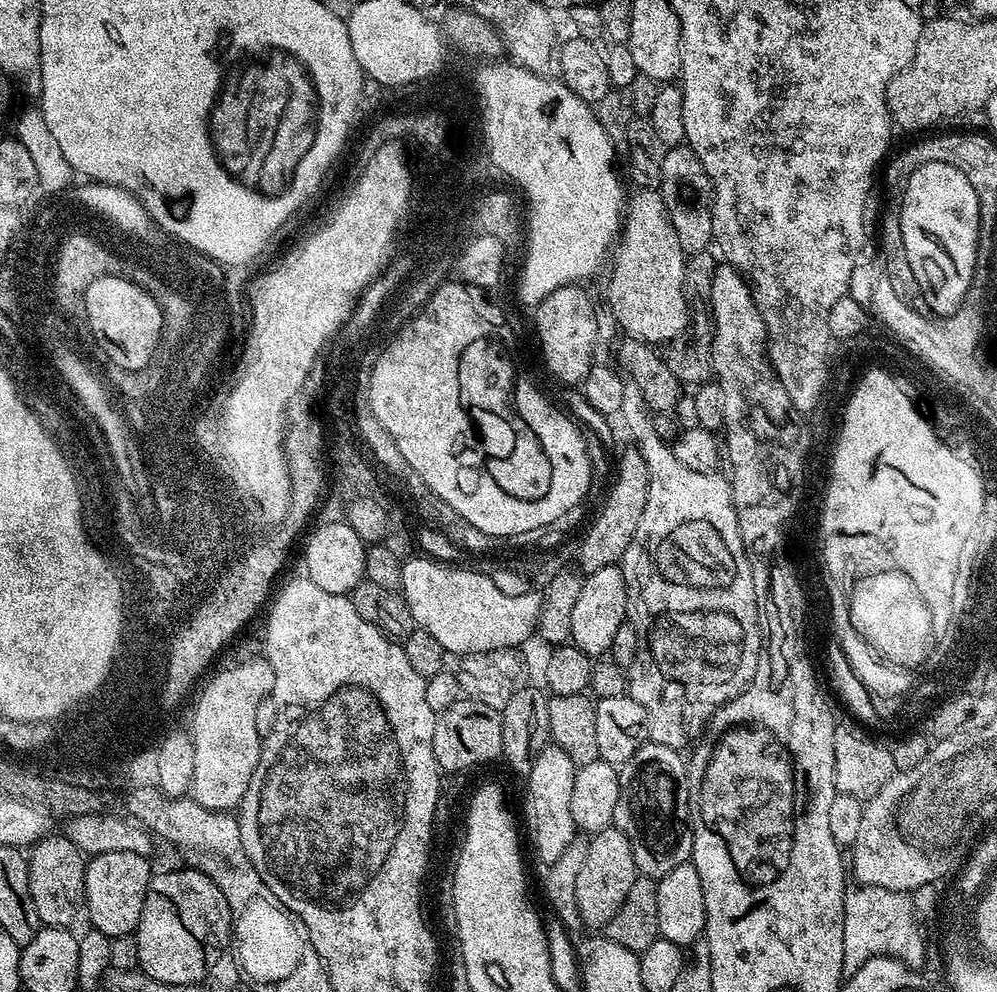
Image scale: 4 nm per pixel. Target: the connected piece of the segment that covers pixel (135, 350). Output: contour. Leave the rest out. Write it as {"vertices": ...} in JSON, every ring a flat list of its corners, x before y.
{"vertices":[[100,277,90,283,84,298,89,328,100,347,118,366,138,371,151,362,160,347,163,320,159,304,147,290,116,277]]}

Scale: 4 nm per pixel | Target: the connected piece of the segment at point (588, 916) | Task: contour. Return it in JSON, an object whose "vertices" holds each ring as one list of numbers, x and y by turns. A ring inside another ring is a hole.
{"vertices":[[614,826,603,828,589,839,586,862,578,874,578,914,581,925,588,930,600,930,614,918,618,906,626,902,626,893,634,886,638,873,634,862,634,850,630,850,630,838]]}

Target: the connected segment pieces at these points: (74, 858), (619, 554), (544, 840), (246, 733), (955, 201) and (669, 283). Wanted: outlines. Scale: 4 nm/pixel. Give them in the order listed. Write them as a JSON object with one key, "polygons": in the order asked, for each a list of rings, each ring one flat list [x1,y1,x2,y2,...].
{"polygons":[[[49,834,31,845,30,851,27,853,28,858,28,873,30,874,30,898,34,898,34,910,38,910,38,918,40,919,41,925,49,928,68,928,71,925,71,920,76,915,81,915,82,909,84,908,84,866,86,863,86,857,81,852,78,846,74,846,74,842,70,842,67,836,63,834]],[[635,447,628,449,620,456,620,465,616,468,616,481,596,516,596,524,588,528,584,541,580,544,581,573,602,570,602,566,619,565,624,559,626,546,634,538,634,530,638,530,638,522,642,522,643,511,646,510,646,494,648,493,648,467,642,454]],[[549,743,542,751,535,753,532,768,528,771,524,788,524,820,528,823,528,836,532,839,532,848,544,866,558,862,562,850,578,834,574,814,570,814,570,797,574,790,574,774,578,765,570,762,566,750,557,744]],[[244,658,233,668,220,672,200,692,196,700,196,709,192,712,192,730,194,768,190,792,200,803,215,808,218,812,231,813,239,809,242,798,250,786,250,778,260,761,262,737,258,734,258,725,254,722,258,714,258,702,269,699,274,686,274,670,270,662,263,658]],[[926,162,922,166,918,166,908,176,906,183,903,185,902,206,900,210,902,242,905,243,906,258,909,259,910,270,913,271,912,280,914,284,920,287,920,292,924,295,924,300,928,303,927,311,935,314,937,317,948,317,963,306,964,300,967,298,967,291,970,290,971,279,974,278,975,272,975,254,978,250,979,242,979,198,980,196,974,190,974,186,970,186,970,178,966,178,966,174,958,170,958,166,950,166,946,162]],[[636,188,633,193,633,196,631,193,627,197,618,243,614,248,616,265,612,268,612,281,608,284,608,308,625,337,641,340,643,344,668,346,685,335,684,327,688,324,690,297,684,286,686,253,678,242,678,234,674,234,674,222,670,222,666,202,662,202,659,191,654,188]]]}

